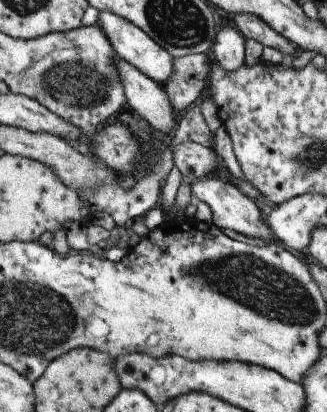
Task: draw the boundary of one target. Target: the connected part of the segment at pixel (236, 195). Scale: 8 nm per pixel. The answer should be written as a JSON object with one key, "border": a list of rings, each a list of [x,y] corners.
{"border":[[[216,176],[199,178],[192,182],[191,191],[199,202],[208,204],[212,212],[212,223],[218,228],[230,228],[244,234],[244,236],[252,236],[252,238],[262,239],[268,244],[274,242],[274,244],[280,245],[276,236],[272,234],[267,220],[262,218],[263,215],[260,213],[259,206],[250,197],[244,196],[230,180],[224,182]]]}

